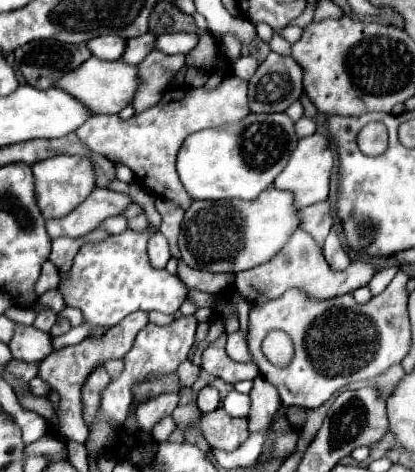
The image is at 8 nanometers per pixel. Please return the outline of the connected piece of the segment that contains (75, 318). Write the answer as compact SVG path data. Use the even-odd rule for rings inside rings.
M65 306L61 312L59 312L59 318L67 318L71 322L71 326L79 326L83 322L83 314L79 308L71 308L71 306Z

